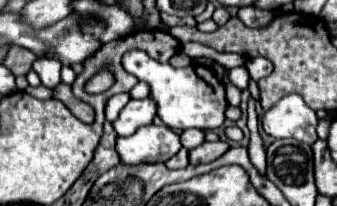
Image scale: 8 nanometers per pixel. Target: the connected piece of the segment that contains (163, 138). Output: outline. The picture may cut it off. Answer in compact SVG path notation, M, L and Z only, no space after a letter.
M141 126L135 134L117 138L117 154L123 164L167 162L181 148L179 136L167 126Z

